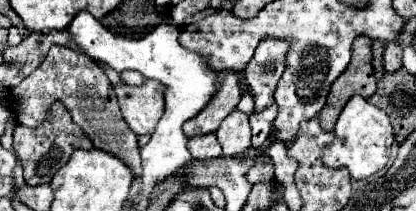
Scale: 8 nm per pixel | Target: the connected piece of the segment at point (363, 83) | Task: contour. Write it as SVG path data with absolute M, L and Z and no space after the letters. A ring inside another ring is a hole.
M354 40L354 52L352 52L352 60L348 64L348 68L342 72L342 76L338 76L338 80L330 86L330 96L326 98L326 106L322 108L322 112L318 114L318 120L322 124L322 130L332 130L336 124L336 118L340 116L344 104L354 96L360 94L364 98L372 96L376 92L376 78L372 72L372 50L370 50L370 40Z

